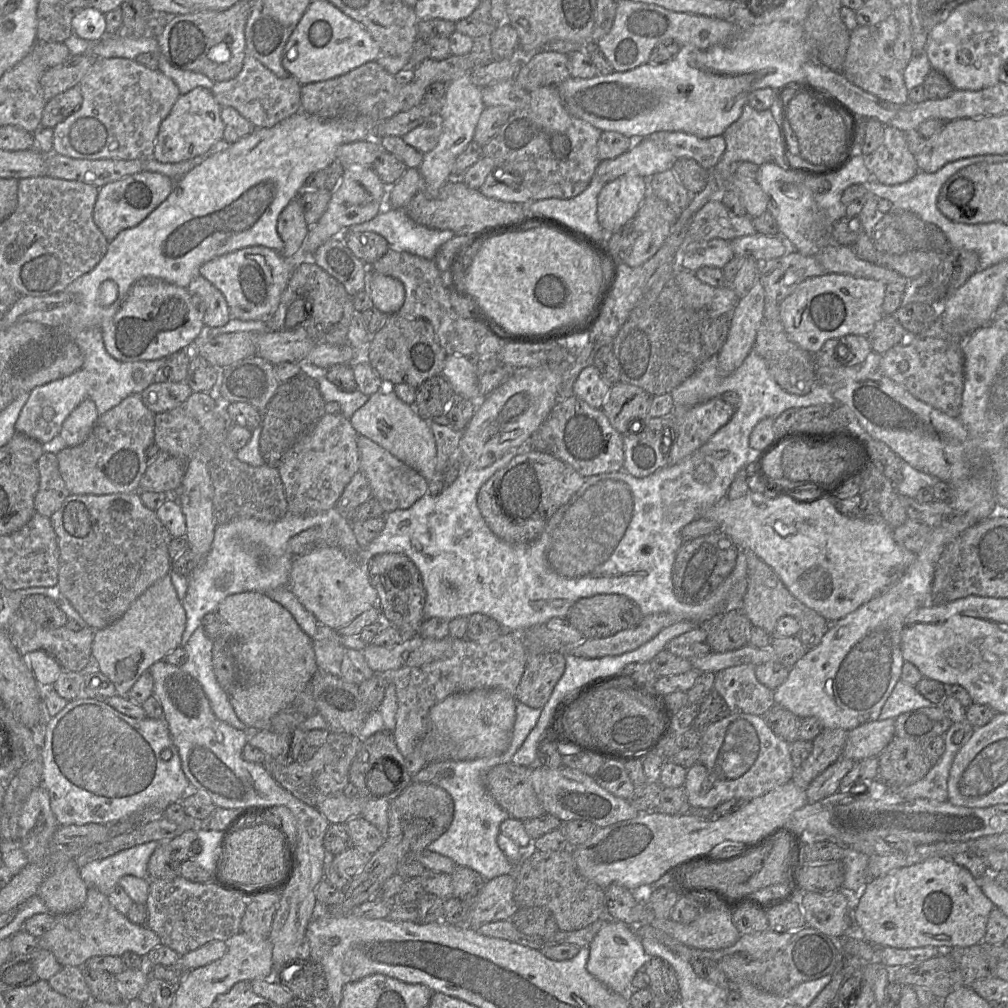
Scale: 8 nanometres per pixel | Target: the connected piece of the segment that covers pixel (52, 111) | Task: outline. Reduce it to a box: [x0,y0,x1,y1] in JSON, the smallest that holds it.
[41,85,82,128]

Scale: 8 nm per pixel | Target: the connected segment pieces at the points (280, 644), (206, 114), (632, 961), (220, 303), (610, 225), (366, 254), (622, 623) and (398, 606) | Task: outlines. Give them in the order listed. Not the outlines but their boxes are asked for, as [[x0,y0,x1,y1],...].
[[216,591,319,730],[152,87,224,163],[586,919,648,995],[187,275,231,328],[597,174,648,234],[342,232,389,265],[565,594,644,639],[366,553,426,639]]

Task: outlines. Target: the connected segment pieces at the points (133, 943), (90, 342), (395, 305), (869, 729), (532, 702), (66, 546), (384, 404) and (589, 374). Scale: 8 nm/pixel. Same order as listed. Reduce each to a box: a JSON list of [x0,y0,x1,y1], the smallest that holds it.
[[38,887,161,967],[57,328,166,415],[368,270,405,316],[842,719,895,762],[515,652,564,708],[49,492,172,630],[349,388,436,482],[572,365,610,409]]

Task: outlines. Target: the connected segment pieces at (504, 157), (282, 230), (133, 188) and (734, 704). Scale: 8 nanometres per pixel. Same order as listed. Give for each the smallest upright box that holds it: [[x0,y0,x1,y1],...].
[[483,86,601,200],[277,198,309,257],[93,171,175,242],[713,664,775,717]]

